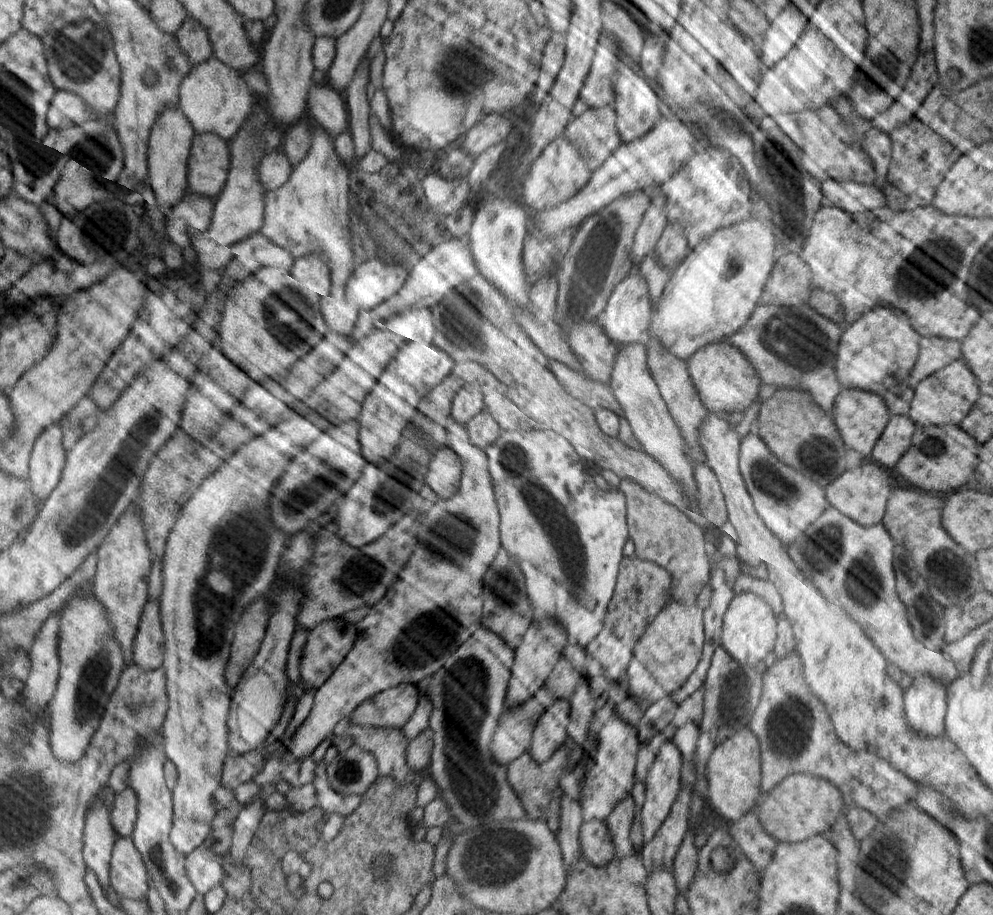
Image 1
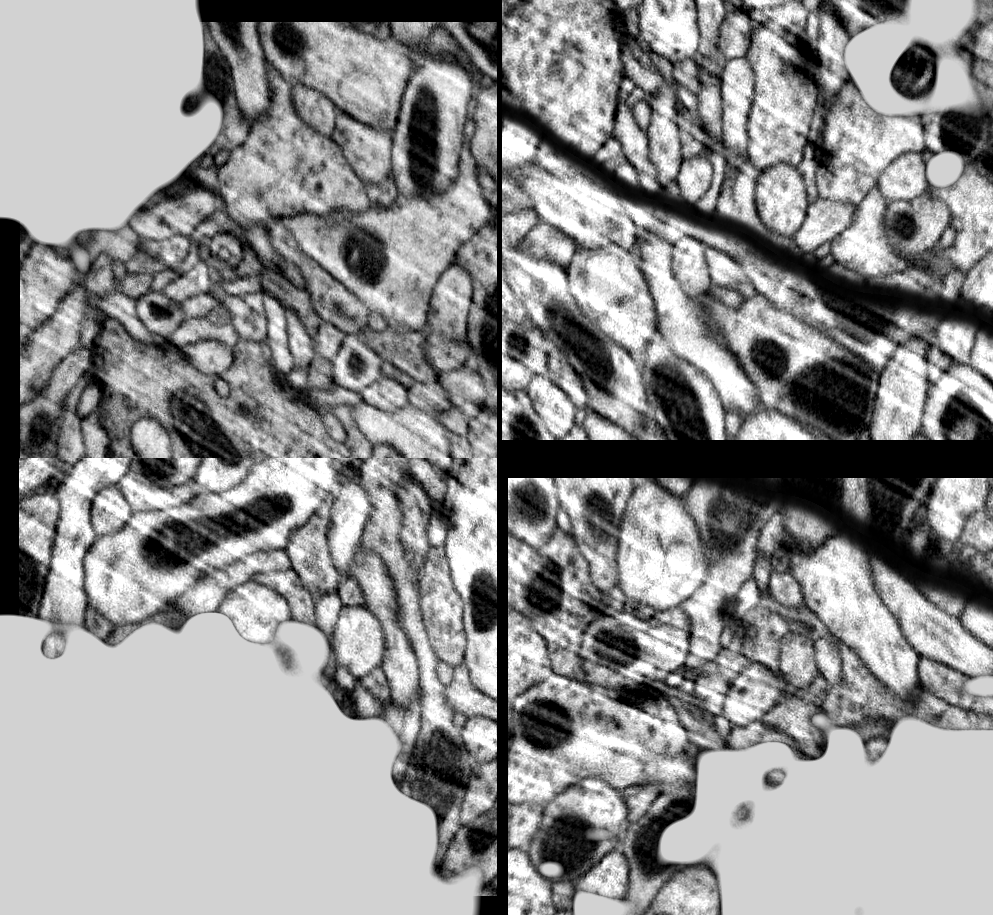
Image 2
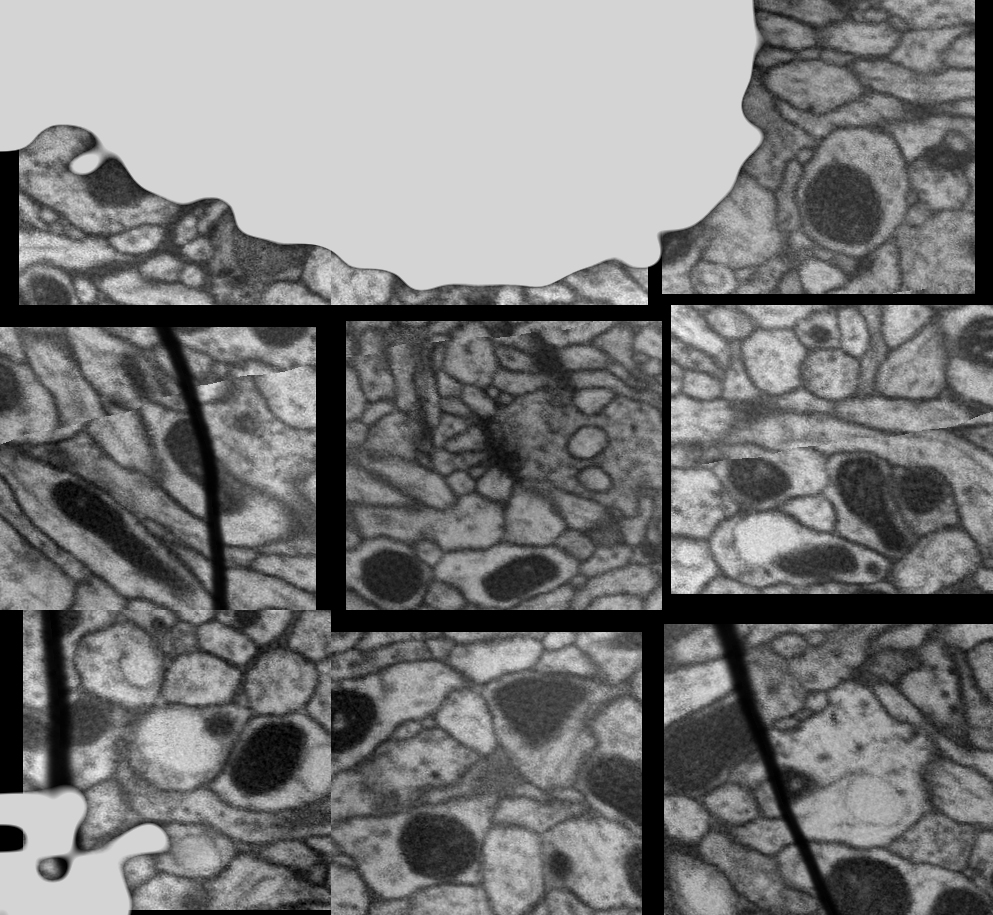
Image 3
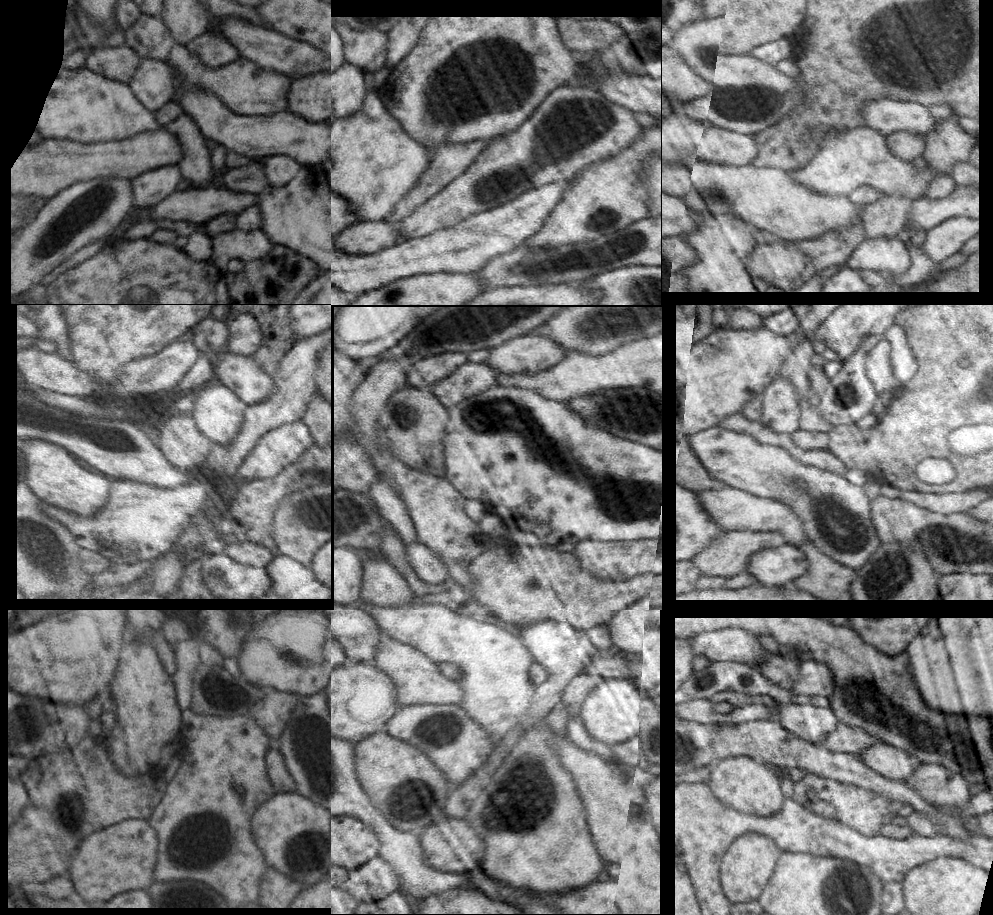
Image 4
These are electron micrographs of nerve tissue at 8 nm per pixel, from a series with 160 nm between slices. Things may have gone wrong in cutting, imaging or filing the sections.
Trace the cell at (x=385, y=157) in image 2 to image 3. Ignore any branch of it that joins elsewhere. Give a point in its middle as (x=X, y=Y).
(x=387, y=571)

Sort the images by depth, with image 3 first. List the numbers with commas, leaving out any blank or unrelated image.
3, 1, 4, 2

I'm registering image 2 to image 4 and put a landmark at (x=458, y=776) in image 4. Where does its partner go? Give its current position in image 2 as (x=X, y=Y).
(x=186, y=488)

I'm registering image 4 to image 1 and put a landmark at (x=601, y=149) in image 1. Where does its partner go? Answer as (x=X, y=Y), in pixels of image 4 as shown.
(x=206, y=469)

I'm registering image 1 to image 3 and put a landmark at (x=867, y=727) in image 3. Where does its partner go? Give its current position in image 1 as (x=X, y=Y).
(x=601, y=517)

